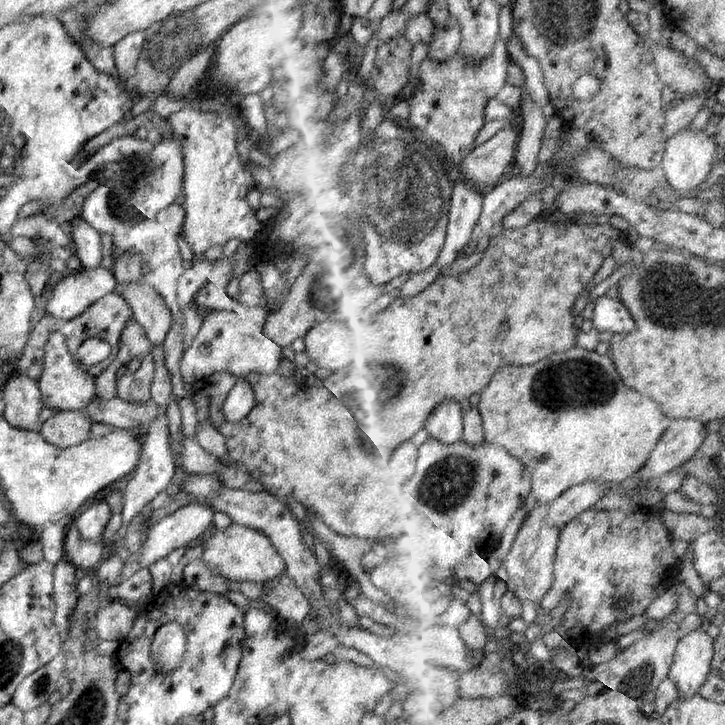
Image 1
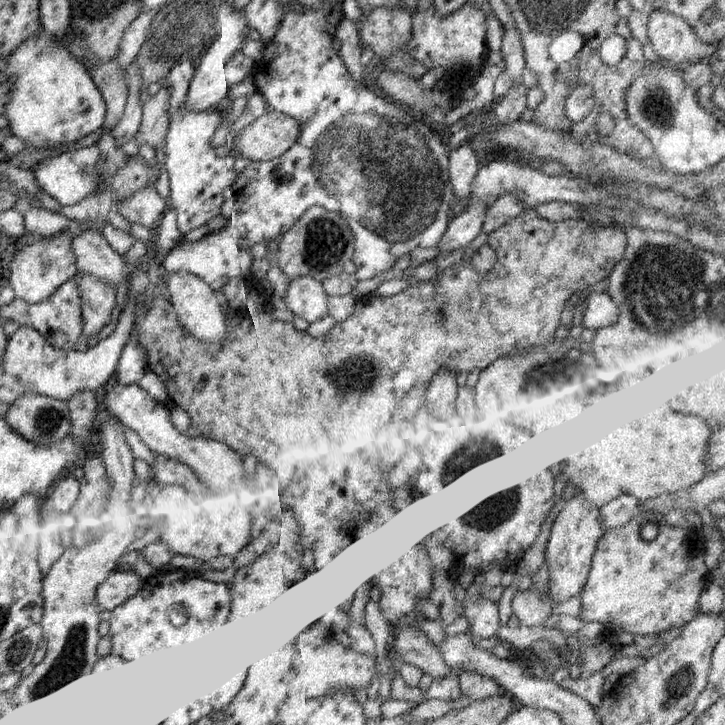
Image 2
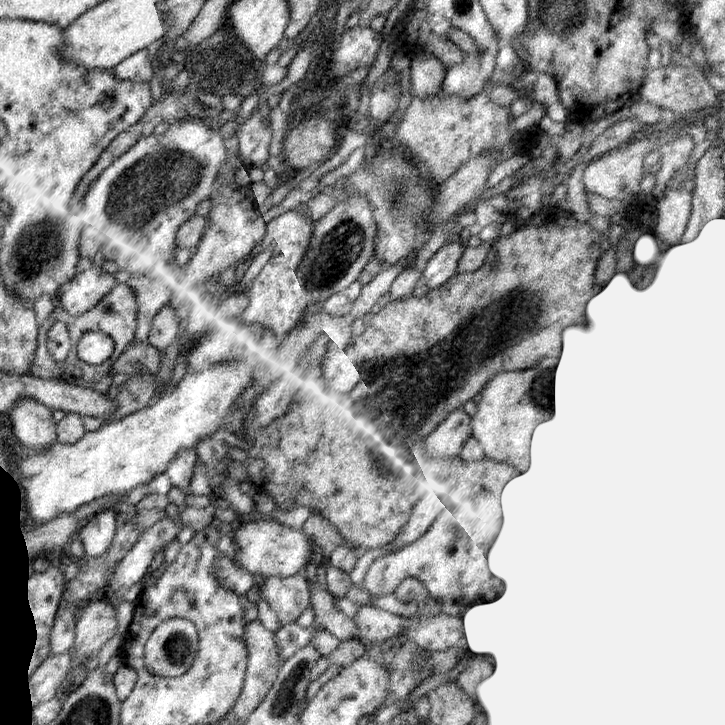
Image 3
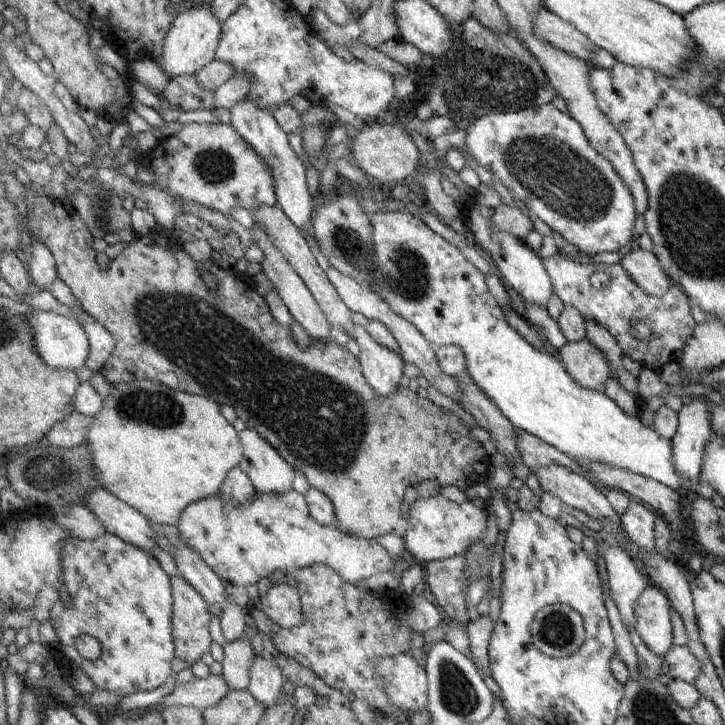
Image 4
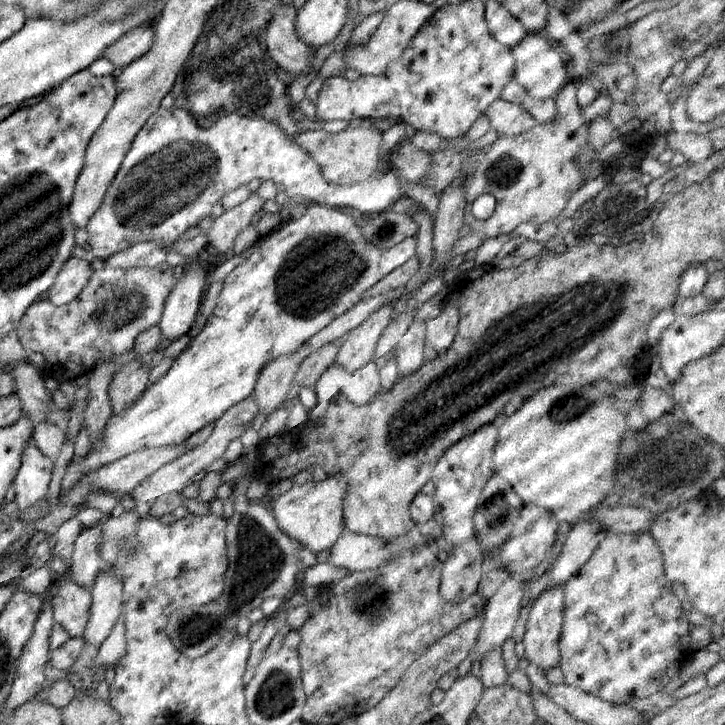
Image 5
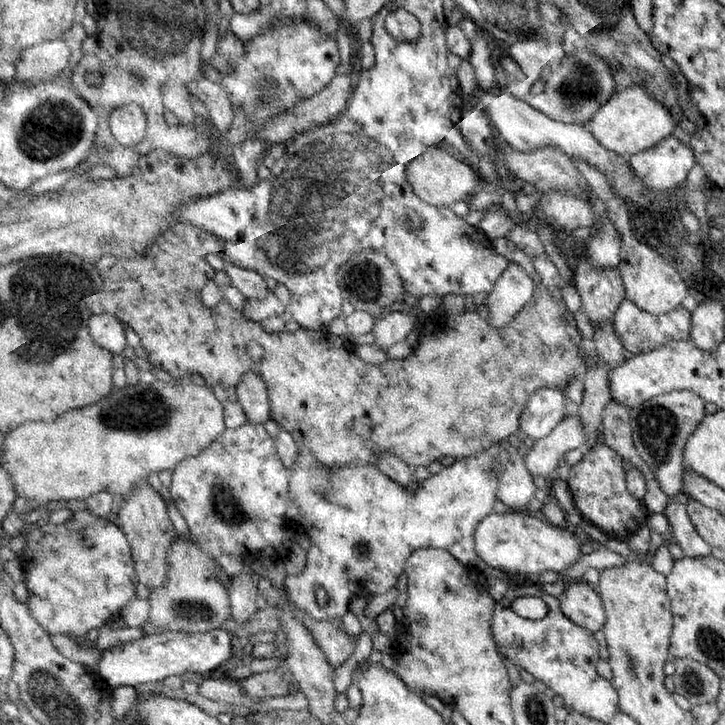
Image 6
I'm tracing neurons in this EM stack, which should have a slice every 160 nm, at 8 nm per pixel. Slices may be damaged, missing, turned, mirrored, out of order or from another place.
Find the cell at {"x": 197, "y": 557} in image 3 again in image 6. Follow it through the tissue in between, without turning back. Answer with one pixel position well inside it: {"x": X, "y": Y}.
{"x": 562, "y": 657}

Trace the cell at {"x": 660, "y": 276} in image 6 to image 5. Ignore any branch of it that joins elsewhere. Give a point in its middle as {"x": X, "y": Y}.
{"x": 75, "y": 276}

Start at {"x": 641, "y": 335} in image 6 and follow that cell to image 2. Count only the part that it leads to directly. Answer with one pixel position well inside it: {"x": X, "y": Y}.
{"x": 60, "y": 320}

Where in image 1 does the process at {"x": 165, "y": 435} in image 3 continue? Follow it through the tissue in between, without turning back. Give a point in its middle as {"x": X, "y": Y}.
{"x": 45, "y": 484}

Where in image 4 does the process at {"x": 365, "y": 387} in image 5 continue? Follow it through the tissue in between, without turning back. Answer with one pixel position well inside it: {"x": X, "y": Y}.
{"x": 381, "y": 369}

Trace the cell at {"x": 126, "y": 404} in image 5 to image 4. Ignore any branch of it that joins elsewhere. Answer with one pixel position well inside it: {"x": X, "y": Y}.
{"x": 585, "y": 366}

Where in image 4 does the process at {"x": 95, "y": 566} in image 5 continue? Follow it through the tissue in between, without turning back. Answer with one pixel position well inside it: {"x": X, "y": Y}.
{"x": 638, "y": 523}

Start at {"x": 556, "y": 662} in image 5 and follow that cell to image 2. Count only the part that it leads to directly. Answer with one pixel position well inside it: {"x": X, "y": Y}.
{"x": 574, "y": 535}

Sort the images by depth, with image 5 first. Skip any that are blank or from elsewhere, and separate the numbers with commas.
5, 4, 3, 1, 2, 6

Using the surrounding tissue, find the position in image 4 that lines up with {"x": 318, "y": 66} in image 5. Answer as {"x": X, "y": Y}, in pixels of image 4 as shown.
{"x": 395, "y": 60}

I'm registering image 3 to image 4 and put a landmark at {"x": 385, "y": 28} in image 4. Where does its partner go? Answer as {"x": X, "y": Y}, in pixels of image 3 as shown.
{"x": 325, "y": 10}

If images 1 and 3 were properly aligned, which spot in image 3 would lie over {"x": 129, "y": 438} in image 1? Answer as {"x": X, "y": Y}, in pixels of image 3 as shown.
{"x": 131, "y": 436}

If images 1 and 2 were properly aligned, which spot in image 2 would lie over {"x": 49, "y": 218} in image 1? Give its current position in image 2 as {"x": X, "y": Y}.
{"x": 17, "y": 193}

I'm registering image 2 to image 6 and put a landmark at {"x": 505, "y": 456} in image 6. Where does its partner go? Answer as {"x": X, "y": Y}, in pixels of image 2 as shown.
{"x": 195, "y": 454}

